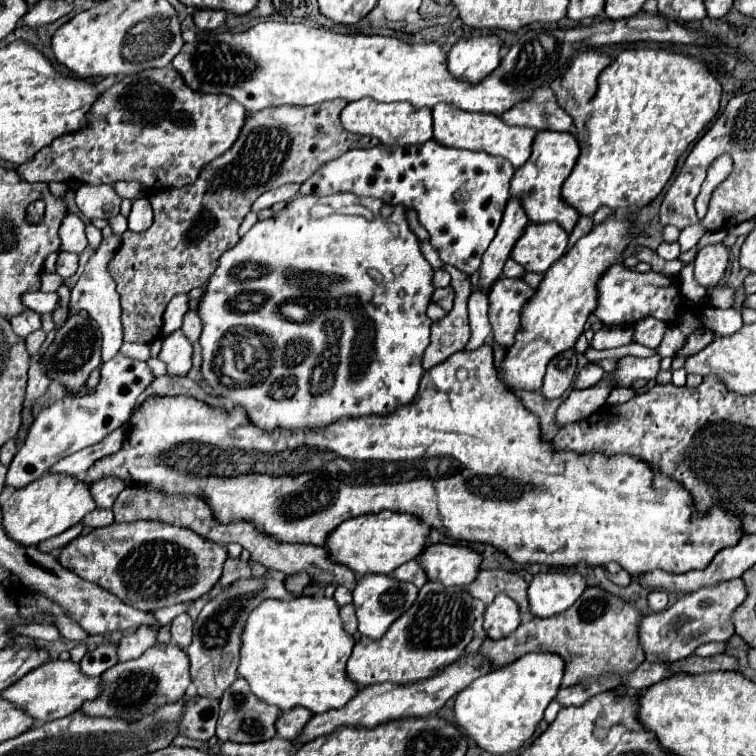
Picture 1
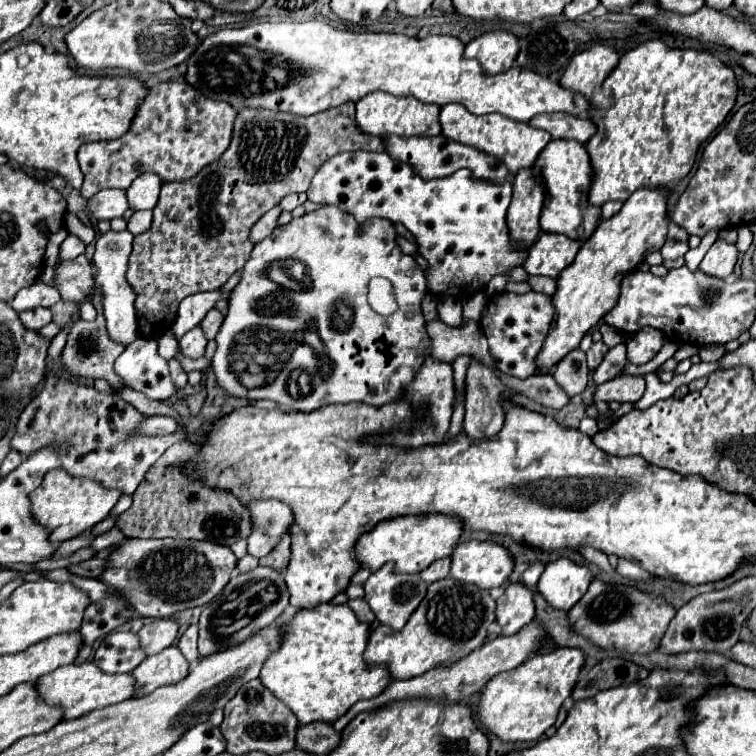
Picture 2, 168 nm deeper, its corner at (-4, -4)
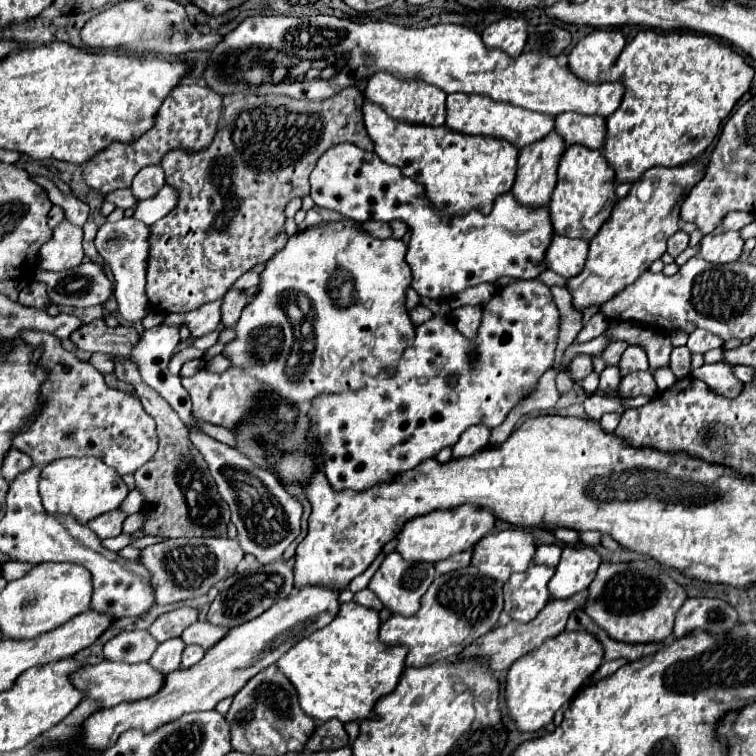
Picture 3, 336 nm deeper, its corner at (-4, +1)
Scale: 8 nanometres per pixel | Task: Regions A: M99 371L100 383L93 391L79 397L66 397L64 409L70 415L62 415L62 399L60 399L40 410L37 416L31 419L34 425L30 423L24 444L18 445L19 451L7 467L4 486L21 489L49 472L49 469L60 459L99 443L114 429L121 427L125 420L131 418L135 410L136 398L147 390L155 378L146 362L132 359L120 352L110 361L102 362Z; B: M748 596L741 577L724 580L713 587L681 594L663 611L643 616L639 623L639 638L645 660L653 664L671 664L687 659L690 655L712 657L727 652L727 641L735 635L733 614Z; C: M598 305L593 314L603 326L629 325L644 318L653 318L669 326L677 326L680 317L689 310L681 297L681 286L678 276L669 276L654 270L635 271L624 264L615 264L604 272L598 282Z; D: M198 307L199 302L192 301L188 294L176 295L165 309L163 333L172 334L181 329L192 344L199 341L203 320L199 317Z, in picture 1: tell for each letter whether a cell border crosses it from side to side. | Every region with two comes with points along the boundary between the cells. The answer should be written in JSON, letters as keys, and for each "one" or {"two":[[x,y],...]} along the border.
{"A":"one","B":{"two":[[726,642],[706,642],[695,653]]},"C":"one","D":{"two":[[191,300],[188,303],[187,313],[182,319],[181,328]]}}

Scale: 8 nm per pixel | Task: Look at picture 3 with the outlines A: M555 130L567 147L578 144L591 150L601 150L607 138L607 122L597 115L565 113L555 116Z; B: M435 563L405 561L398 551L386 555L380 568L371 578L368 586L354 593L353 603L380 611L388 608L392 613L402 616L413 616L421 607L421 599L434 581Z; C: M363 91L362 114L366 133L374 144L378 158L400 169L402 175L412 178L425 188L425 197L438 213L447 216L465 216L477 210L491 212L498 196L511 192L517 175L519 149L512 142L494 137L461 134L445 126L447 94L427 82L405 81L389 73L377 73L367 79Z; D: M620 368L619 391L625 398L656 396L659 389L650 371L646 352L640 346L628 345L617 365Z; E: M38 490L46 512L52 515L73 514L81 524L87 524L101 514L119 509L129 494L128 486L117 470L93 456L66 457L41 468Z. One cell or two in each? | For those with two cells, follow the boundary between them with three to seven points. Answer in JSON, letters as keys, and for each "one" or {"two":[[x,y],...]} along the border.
{"A":"one","B":{"two":[[367,586],[383,603],[384,607]]},"C":{"two":[[363,97],[377,104],[395,120],[404,120],[413,124],[444,125]]},"D":{"two":[[648,369],[631,371],[621,378]]},"E":"one"}

